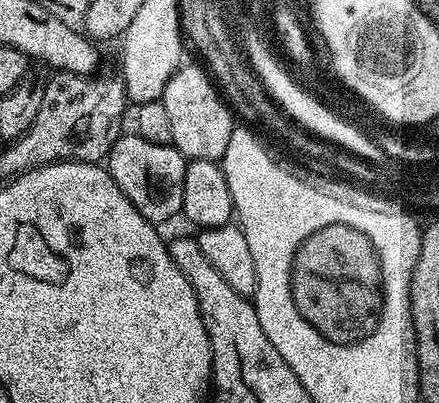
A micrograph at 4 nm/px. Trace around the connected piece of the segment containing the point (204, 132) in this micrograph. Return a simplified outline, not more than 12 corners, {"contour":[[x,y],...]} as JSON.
{"contour":[[182,64],[161,102],[173,148],[220,162],[235,117],[200,64]]}

